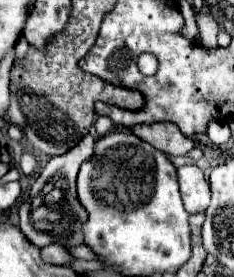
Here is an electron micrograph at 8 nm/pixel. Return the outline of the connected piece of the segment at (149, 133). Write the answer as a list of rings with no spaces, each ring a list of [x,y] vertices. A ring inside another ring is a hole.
[[[157,122],[143,126],[139,124],[131,132],[171,156],[187,156],[195,148],[195,142],[189,136],[183,136],[173,122]]]

